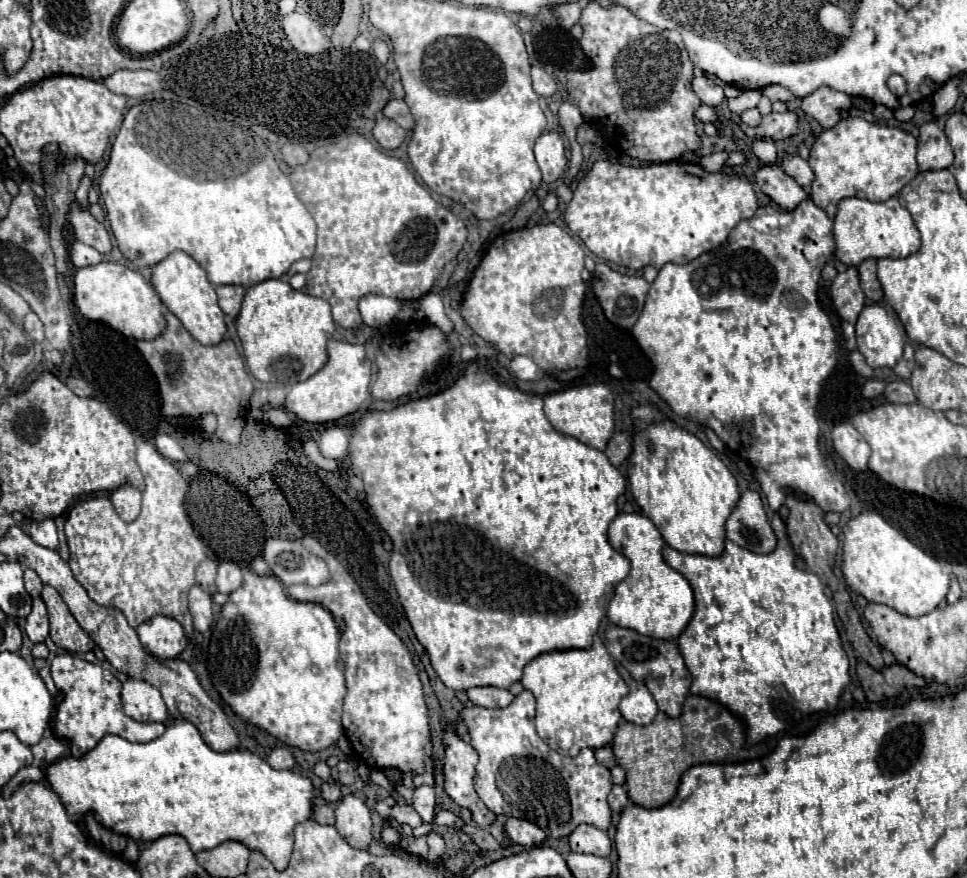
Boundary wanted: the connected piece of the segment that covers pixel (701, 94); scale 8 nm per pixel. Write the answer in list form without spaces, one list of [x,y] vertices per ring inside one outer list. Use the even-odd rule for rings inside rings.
[[[706,76],[694,78],[692,88],[694,88],[694,94],[702,100],[702,104],[708,104],[708,106],[718,106],[720,102],[724,102],[724,92],[722,92],[722,86],[718,86],[714,80],[710,80],[710,78],[706,78]]]

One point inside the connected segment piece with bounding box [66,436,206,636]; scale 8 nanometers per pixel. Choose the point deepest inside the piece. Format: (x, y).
(144, 568)

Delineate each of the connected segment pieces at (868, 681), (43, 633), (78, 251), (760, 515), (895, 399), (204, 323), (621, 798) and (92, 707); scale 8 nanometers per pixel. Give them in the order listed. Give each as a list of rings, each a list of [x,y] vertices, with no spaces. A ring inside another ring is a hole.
[[[858,662],[856,674],[858,674],[858,680],[870,702],[880,702],[884,698],[896,696],[906,686],[922,688],[926,684],[926,680],[922,676],[916,676],[914,672],[910,672],[908,668],[898,666],[898,664],[892,664],[880,672],[880,670],[872,668],[868,662]]]
[[[34,598],[32,602],[32,610],[30,614],[26,616],[26,626],[24,626],[28,638],[38,644],[38,642],[44,642],[48,638],[48,630],[50,630],[50,624],[48,624],[48,612],[46,612],[46,606],[42,602],[42,598]]]
[[[76,240],[76,242],[72,244],[72,248],[70,248],[70,258],[72,258],[72,264],[74,264],[76,268],[94,266],[94,264],[102,262],[100,252],[98,252],[96,248],[92,248],[92,246],[80,242],[80,240]]]
[[[744,490],[726,520],[726,538],[756,554],[768,554],[776,546],[776,536],[768,524],[760,494]]]
[[[894,380],[894,382],[890,382],[890,384],[886,386],[884,396],[886,396],[886,400],[892,402],[892,404],[912,404],[912,402],[916,402],[916,396],[914,396],[910,384],[904,382],[904,380]]]
[[[172,252],[160,264],[156,264],[152,268],[152,286],[156,288],[160,300],[166,304],[166,308],[182,322],[182,326],[200,344],[212,346],[224,338],[224,334],[226,334],[224,312],[218,306],[214,286],[208,282],[202,266],[196,264],[196,260],[190,258],[186,252]]]
[[[614,786],[612,792],[608,794],[608,804],[614,812],[622,812],[628,804],[628,794],[626,794],[626,788],[624,786]]]
[[[60,654],[56,656],[52,662],[50,662],[50,672],[52,672],[52,678],[54,678],[54,684],[58,690],[64,692],[64,700],[60,702],[58,710],[56,710],[56,718],[54,718],[54,732],[64,738],[68,744],[70,744],[70,752],[72,756],[76,758],[82,758],[86,756],[90,750],[96,748],[96,744],[106,736],[106,734],[118,734],[122,738],[126,738],[128,742],[150,742],[154,738],[158,738],[166,726],[164,724],[142,724],[142,722],[136,722],[132,720],[130,716],[126,716],[122,712],[122,706],[120,706],[120,680],[106,668],[102,668],[100,664],[92,664],[92,662],[86,662],[82,658],[76,658],[72,654]]]

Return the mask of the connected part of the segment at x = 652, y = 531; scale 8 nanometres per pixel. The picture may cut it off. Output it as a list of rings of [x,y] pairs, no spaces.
[[[618,514],[610,522],[608,542],[630,560],[630,574],[616,586],[614,598],[608,604],[610,622],[620,628],[636,630],[642,636],[676,640],[692,618],[694,596],[686,578],[664,562],[664,540],[658,528],[644,514]]]

